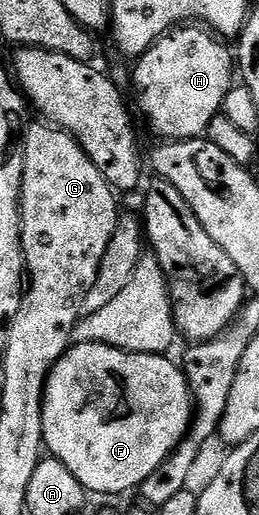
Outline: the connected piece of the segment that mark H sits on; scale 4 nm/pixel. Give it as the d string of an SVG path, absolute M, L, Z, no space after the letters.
M183 24L178 28L166 33L162 38L158 38L144 54L139 55L135 70L135 90L139 93L139 110L147 117L147 122L151 125L151 130L163 140L182 140L185 138L198 138L206 135L209 124L219 115L223 108L223 101L228 92L230 92L233 83L237 78L237 67L233 61L233 54L230 49L222 46L224 43L210 29L204 28L199 24Z

